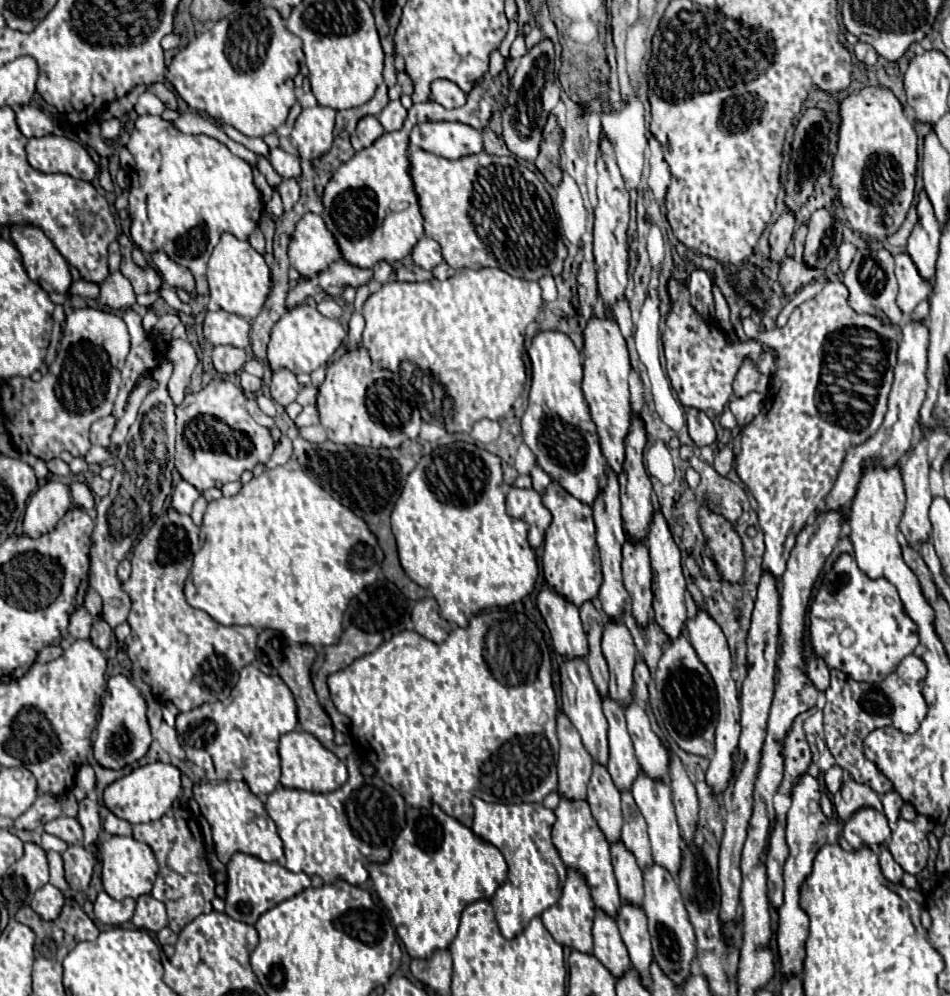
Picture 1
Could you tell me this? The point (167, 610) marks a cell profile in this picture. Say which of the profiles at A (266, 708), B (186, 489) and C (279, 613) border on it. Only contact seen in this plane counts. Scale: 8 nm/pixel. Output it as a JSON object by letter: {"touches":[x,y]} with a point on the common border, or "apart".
{"A":{"touches":[224,698]},"B":{"touches":[177,510]},"C":{"touches":[204,610]}}

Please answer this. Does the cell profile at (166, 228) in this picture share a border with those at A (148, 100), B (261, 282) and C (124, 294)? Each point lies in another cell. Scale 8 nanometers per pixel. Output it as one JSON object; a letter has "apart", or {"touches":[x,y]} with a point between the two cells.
{"A":{"touches":[150,114]},"B":{"touches":[215,246]},"C":"apart"}

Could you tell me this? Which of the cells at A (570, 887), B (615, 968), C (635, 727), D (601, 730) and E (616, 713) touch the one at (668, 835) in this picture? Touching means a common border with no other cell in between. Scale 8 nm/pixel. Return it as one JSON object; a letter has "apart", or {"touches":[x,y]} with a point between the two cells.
{"A":"apart","B":"apart","C":{"touches":[654,779]},"D":"apart","E":{"touches":[634,780]}}

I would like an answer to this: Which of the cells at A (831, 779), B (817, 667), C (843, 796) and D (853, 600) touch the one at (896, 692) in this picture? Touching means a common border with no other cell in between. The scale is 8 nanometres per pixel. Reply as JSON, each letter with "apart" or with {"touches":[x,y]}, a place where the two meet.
{"A":{"touches":[841,767]},"B":{"touches":[830,681]},"C":{"touches":[864,785]},"D":{"touches":[875,681]}}

